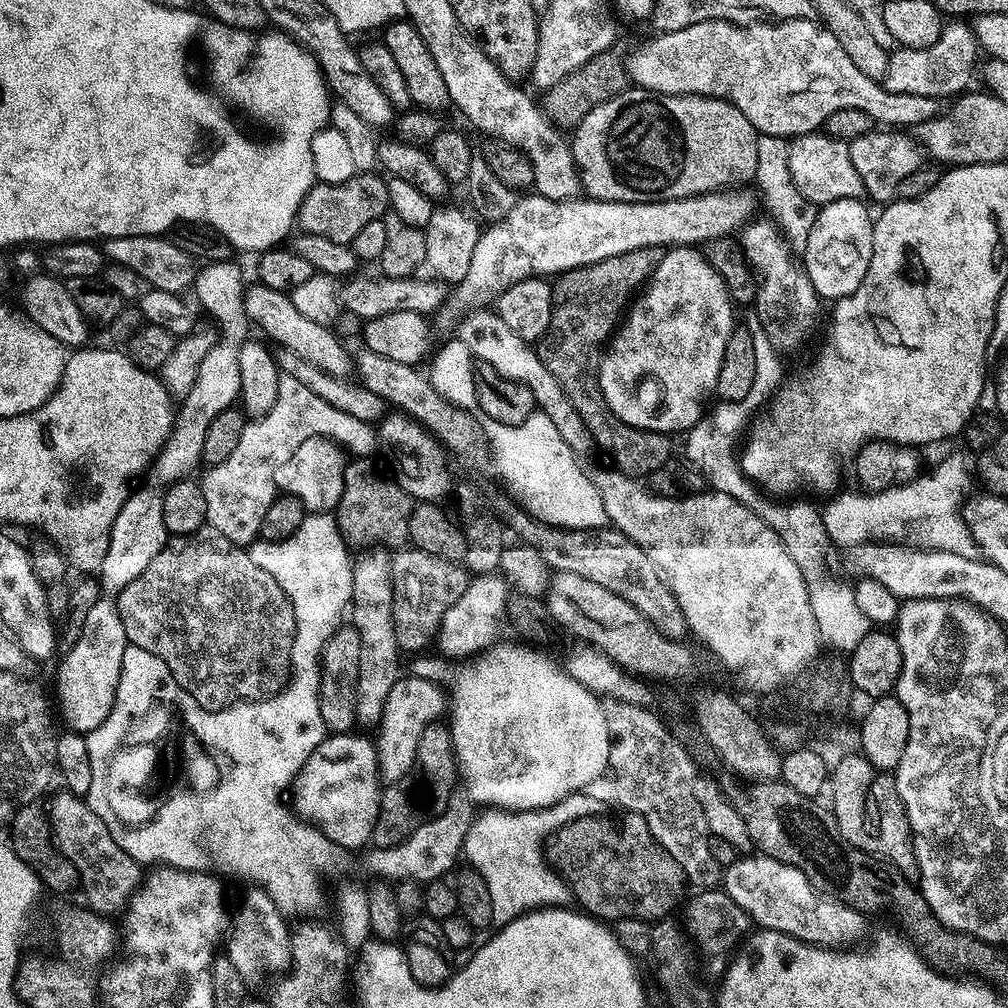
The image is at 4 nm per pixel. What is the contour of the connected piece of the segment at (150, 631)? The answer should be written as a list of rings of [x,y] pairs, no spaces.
[[[205,524],[191,534],[171,535],[160,552],[150,560],[150,564],[144,570],[146,576],[140,574],[140,582],[136,581],[136,614],[140,614],[140,646],[147,647],[150,653],[161,658],[165,669],[174,675],[178,683],[188,682],[190,674],[208,682],[206,684],[208,692],[216,694],[212,698],[218,698],[218,700],[206,700],[208,702],[206,710],[220,710],[237,700],[264,700],[277,695],[290,681],[291,650],[295,640],[296,628],[294,606],[285,590],[271,576],[265,565],[259,561],[257,563],[248,552],[230,541],[216,528]]]

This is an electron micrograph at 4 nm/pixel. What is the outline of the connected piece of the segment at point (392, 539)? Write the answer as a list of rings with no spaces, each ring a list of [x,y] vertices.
[[[361,457],[354,463],[346,475],[344,492],[334,510],[344,541],[353,549],[360,548],[356,550],[405,547],[410,539],[411,512],[416,505],[413,497],[397,484],[395,477],[387,469],[385,471],[375,457]]]

